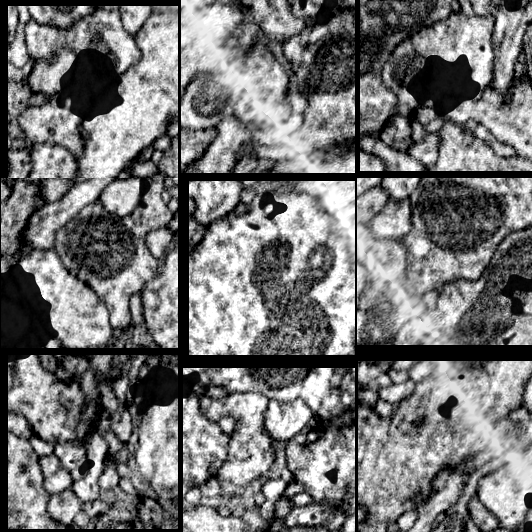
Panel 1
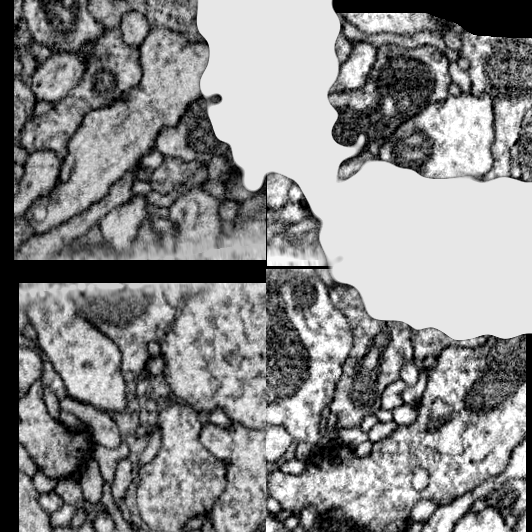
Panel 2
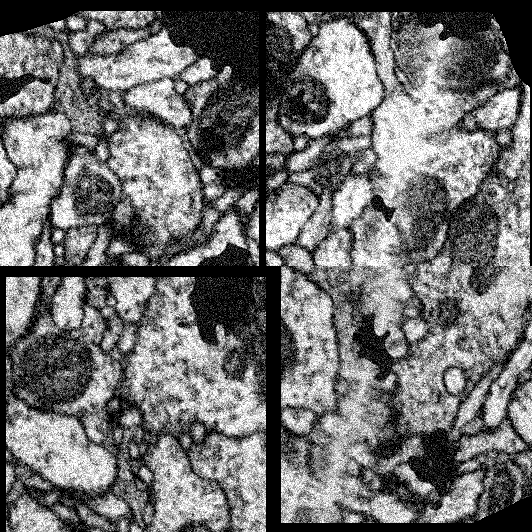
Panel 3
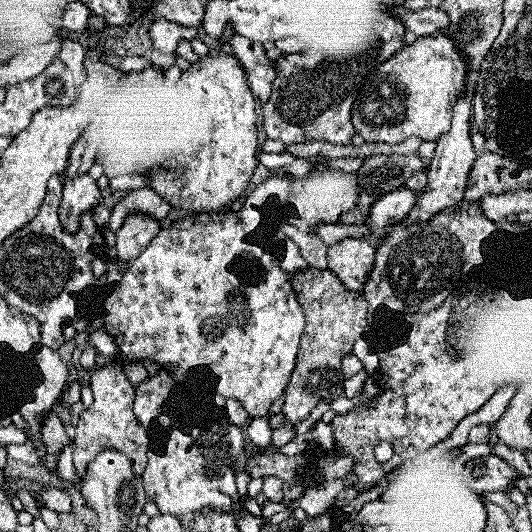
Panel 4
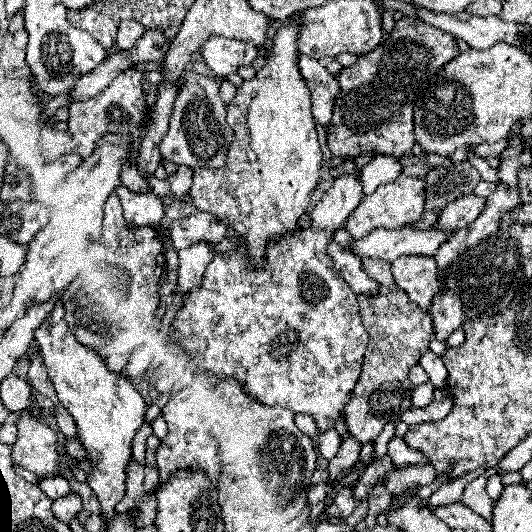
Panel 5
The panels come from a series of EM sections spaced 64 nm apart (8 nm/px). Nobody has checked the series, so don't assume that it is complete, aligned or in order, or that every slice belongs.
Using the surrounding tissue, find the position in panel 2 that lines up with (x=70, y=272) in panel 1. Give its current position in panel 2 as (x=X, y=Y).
(x=87, y=315)

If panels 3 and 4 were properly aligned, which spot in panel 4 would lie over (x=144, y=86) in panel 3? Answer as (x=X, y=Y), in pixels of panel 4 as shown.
(x=235, y=39)

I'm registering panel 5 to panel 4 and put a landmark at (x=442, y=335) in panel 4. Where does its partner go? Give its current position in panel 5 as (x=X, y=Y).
(x=507, y=343)

